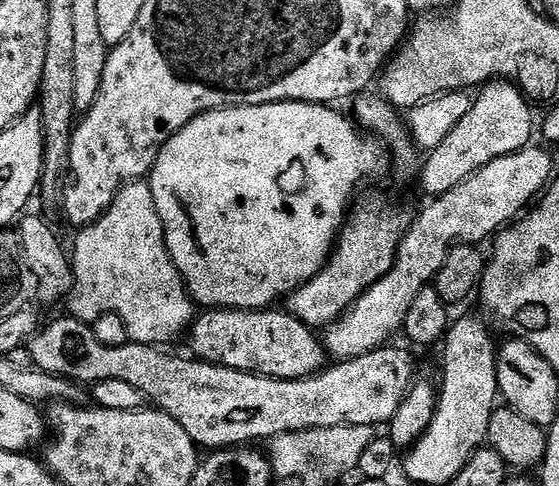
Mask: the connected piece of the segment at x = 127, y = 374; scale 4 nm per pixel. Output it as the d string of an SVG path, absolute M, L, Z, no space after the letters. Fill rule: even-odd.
M65 316L66 318L58 318L55 322L50 322L41 327L38 333L30 339L28 345L32 354L32 360L35 367L42 370L44 373L54 374L57 378L70 379L75 384L93 384L96 382L103 382L104 380L124 380L124 384L132 384L132 388L136 388L141 392L143 399L151 407L162 410L168 416L172 416L172 420L176 420L180 424L180 428L184 428L184 432L188 432L188 436L192 436L195 446L205 448L207 451L217 452L227 448L242 448L247 444L258 444L258 441L269 440L277 438L280 434L296 434L300 430L319 430L320 428L336 428L337 426L355 426L356 424L364 424L365 426L372 426L375 428L381 427L380 424L388 424L392 420L392 416L396 416L396 408L400 408L400 404L404 400L404 396L410 390L412 383L415 381L416 373L414 374L414 362L402 350L397 350L394 344L387 344L356 358L348 358L345 360L335 361L329 365L321 374L313 374L311 378L297 378L296 380L284 380L283 378L264 378L260 374L245 374L239 370L232 368L224 368L223 366L215 366L212 362L199 362L193 357L185 356L186 358L177 358L174 354L165 354L165 349L157 346L145 346L139 342L126 342L120 348L112 348L100 344L100 340L96 340L94 335L93 325L79 322L73 316Z

